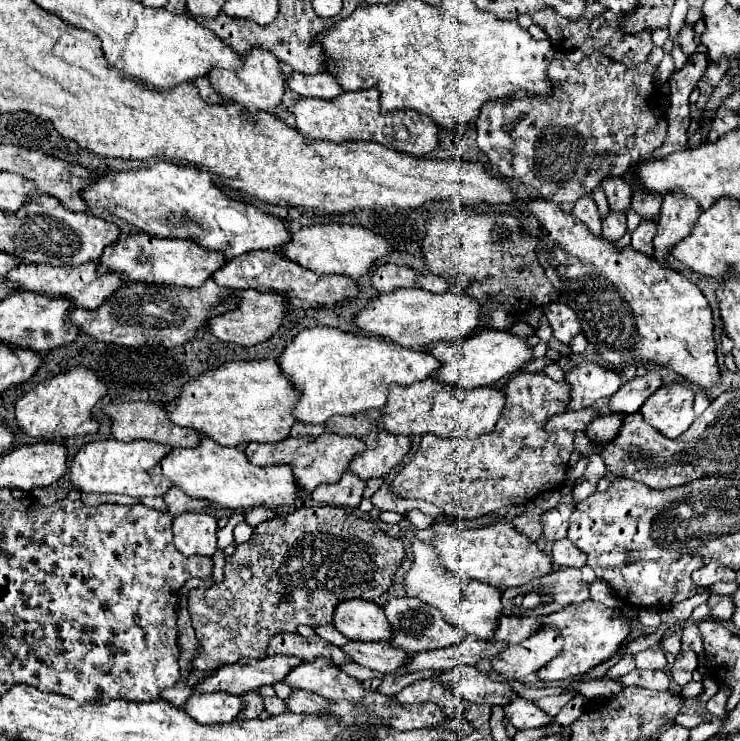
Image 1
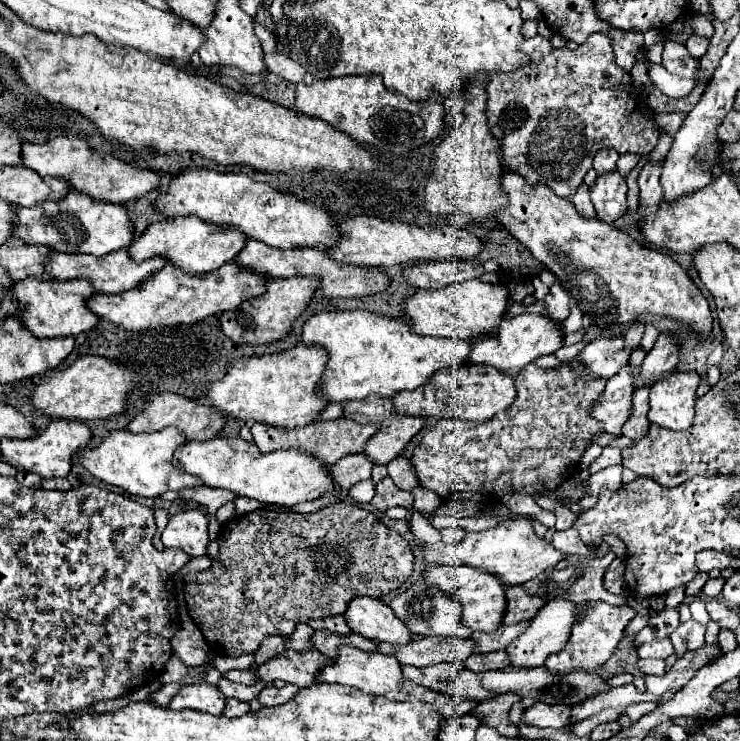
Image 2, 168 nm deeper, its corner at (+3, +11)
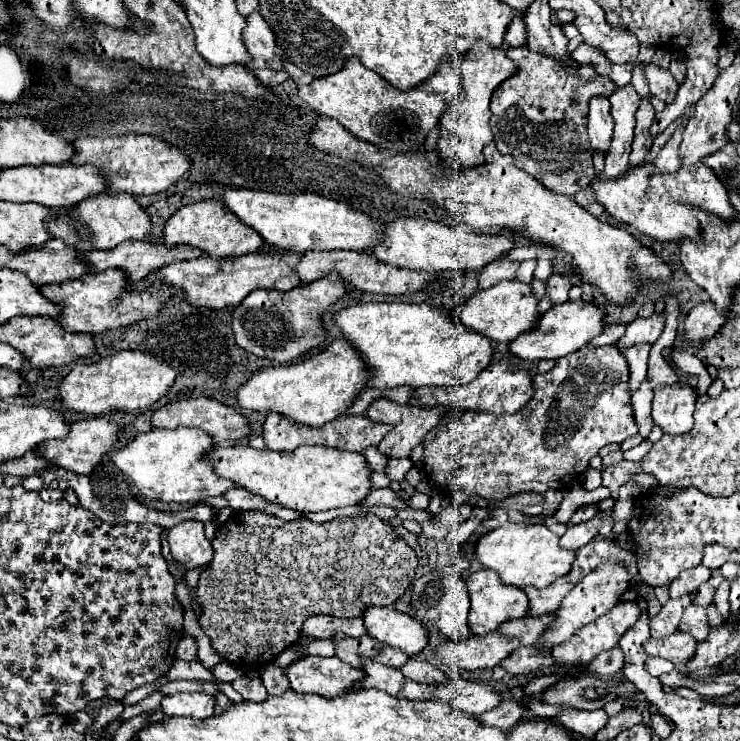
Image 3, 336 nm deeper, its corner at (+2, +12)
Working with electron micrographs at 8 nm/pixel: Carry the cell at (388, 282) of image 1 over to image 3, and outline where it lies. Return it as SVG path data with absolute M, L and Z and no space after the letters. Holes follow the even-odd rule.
M494 260L478 272L478 286L484 290L484 288L490 288L492 284L496 284L500 280L512 280L516 274L516 268L518 268L518 262Z

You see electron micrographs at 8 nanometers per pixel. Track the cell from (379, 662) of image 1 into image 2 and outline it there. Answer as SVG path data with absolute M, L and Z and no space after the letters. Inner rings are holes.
M419 637L407 645L379 643L379 653L393 655L401 665L429 667L437 663L457 663L473 655L473 639L457 637Z

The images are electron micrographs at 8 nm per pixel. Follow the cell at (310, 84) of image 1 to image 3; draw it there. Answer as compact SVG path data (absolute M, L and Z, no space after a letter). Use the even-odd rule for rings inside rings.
M252 12L248 18L248 26L244 28L244 42L248 52L254 58L264 58L266 62L270 62L276 56L276 36L272 32L272 28L266 24L266 20L258 14Z

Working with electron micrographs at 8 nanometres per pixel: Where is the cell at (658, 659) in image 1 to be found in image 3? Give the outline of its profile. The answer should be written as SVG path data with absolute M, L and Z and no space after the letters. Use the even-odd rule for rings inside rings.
M674 632L672 636L662 640L648 638L644 642L644 650L648 656L660 656L674 664L686 664L688 658L692 658L692 652L696 650L696 640L692 640L692 636L688 634Z

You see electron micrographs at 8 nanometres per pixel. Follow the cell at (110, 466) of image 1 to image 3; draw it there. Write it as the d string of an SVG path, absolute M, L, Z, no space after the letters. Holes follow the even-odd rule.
M174 428L174 430L150 430L136 434L126 446L116 450L110 458L116 472L128 476L132 484L140 490L144 498L162 500L162 502L196 502L206 496L222 496L234 484L226 478L214 474L208 462L202 462L202 456L212 450L214 440L198 428Z

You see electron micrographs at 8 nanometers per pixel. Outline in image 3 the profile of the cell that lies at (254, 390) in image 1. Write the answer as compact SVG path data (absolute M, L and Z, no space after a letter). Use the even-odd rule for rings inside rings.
M334 340L320 354L298 364L260 368L238 388L236 402L244 410L256 410L262 414L276 412L300 424L324 426L346 412L354 396L364 388L366 380L368 372L360 354L346 340Z

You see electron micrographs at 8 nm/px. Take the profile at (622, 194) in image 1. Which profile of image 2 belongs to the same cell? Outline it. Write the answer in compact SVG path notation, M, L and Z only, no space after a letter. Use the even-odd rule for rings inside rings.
M599 149L599 153L597 153L595 159L593 159L595 171L601 175L601 173L605 173L605 171L615 169L617 157L619 157L619 153L615 153L615 149Z

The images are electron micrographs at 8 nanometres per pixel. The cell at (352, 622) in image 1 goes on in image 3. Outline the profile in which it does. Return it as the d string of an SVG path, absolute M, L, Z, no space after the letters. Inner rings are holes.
M368 606L362 620L370 636L408 656L420 654L428 644L426 628L404 612L386 606Z

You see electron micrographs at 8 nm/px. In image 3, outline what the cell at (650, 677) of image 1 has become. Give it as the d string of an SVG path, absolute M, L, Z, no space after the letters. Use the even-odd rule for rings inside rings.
M648 658L646 660L646 670L652 676L662 676L664 672L670 672L672 668L674 668L674 664L670 660L664 660L664 658Z

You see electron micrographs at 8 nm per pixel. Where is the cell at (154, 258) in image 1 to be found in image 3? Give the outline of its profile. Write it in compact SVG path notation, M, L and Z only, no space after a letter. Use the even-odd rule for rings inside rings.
M202 200L202 202L194 202L188 206L182 206L178 212L174 212L166 226L164 226L164 234L162 234L162 242L166 246L192 246L202 250L202 254L222 262L226 258L238 258L250 252L256 252L262 246L262 238L256 230L252 230L250 226L242 224L228 208L224 208L218 200Z

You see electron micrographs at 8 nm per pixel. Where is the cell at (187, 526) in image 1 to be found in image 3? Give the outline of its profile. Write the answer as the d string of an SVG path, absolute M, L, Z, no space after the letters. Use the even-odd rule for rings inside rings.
M184 520L170 528L168 532L168 544L170 554L186 566L186 570L192 570L194 566L210 564L214 548L204 536L204 524L198 520Z

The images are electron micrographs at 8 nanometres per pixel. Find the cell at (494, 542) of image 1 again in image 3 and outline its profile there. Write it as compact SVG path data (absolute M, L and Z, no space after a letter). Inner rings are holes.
M506 522L500 528L480 536L474 544L474 558L484 566L498 572L504 584L512 584L518 588L534 586L544 588L552 584L556 578L564 576L576 558L574 552L568 552L558 544L558 536L550 532L544 524L526 524L526 522Z

